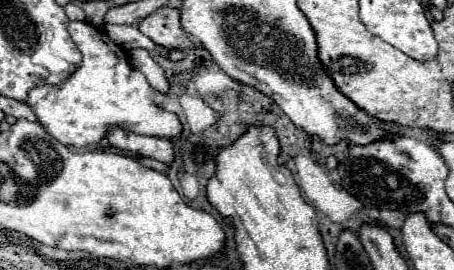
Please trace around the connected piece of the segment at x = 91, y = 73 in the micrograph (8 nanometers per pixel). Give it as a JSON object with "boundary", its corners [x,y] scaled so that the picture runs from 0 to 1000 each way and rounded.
{"boundary":[[[156,78],[152,122],[183,204],[178,248],[134,322],[77,322],[59,374],[90,470],[99,470],[108,500],[139,537],[192,544],[231,507],[236,463],[258,463],[302,500],[341,500],[363,515],[390,507],[399,493],[390,426],[359,419],[341,389],[337,359],[346,337],[324,307],[319,278],[284,233],[271,174],[244,152],[231,115],[187,78]]]}

